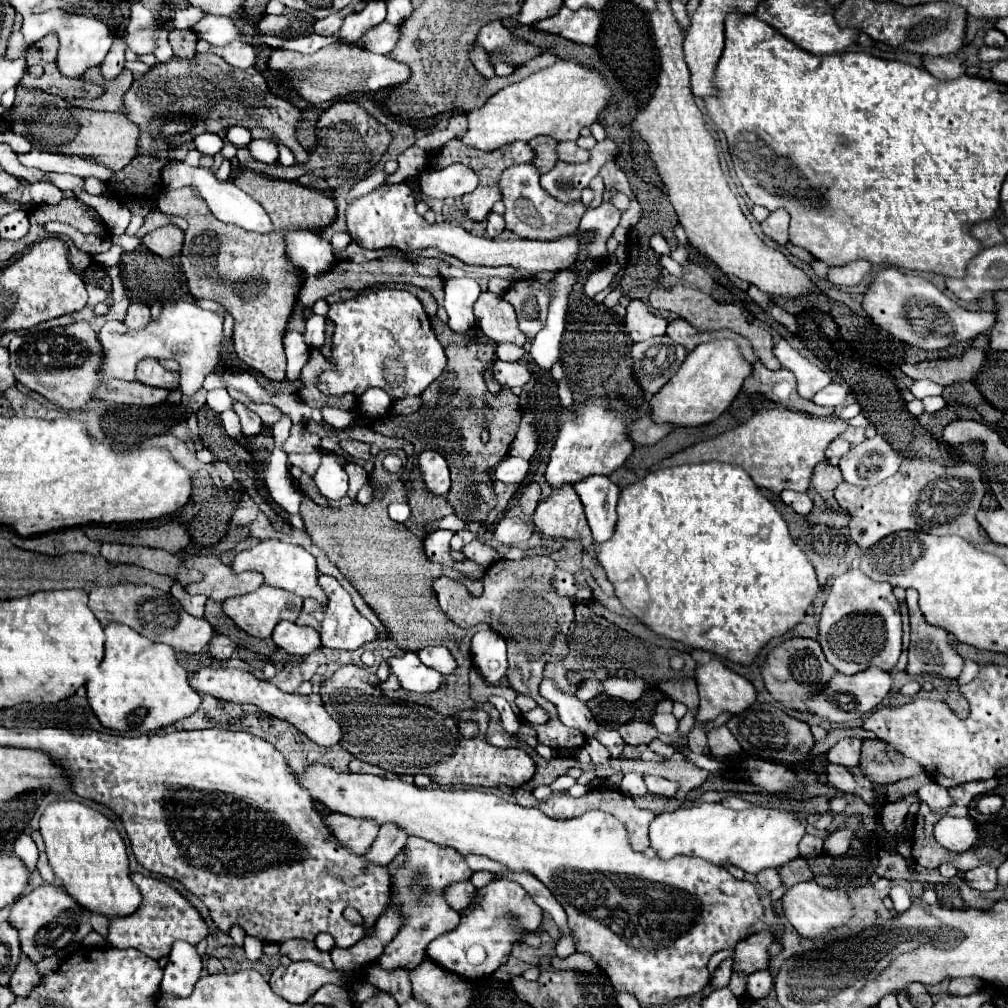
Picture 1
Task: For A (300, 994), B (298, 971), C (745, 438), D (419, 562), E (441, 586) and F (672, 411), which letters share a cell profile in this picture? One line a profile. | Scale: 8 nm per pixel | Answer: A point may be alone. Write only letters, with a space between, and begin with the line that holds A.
A B
C
D
E
F

